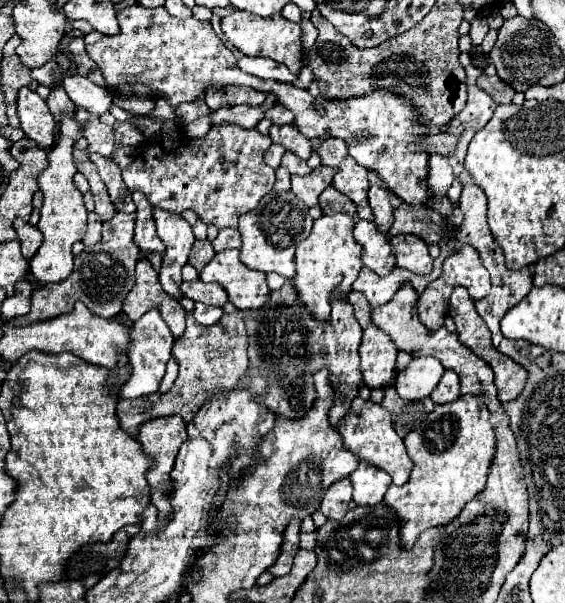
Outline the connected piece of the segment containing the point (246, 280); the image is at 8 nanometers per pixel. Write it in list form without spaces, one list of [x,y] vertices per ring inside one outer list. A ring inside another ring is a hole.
[[[238,249],[216,253],[214,259],[200,271],[200,279],[204,283],[220,283],[236,309],[258,309],[266,303],[266,297],[270,293],[266,275],[252,271],[240,263]]]

